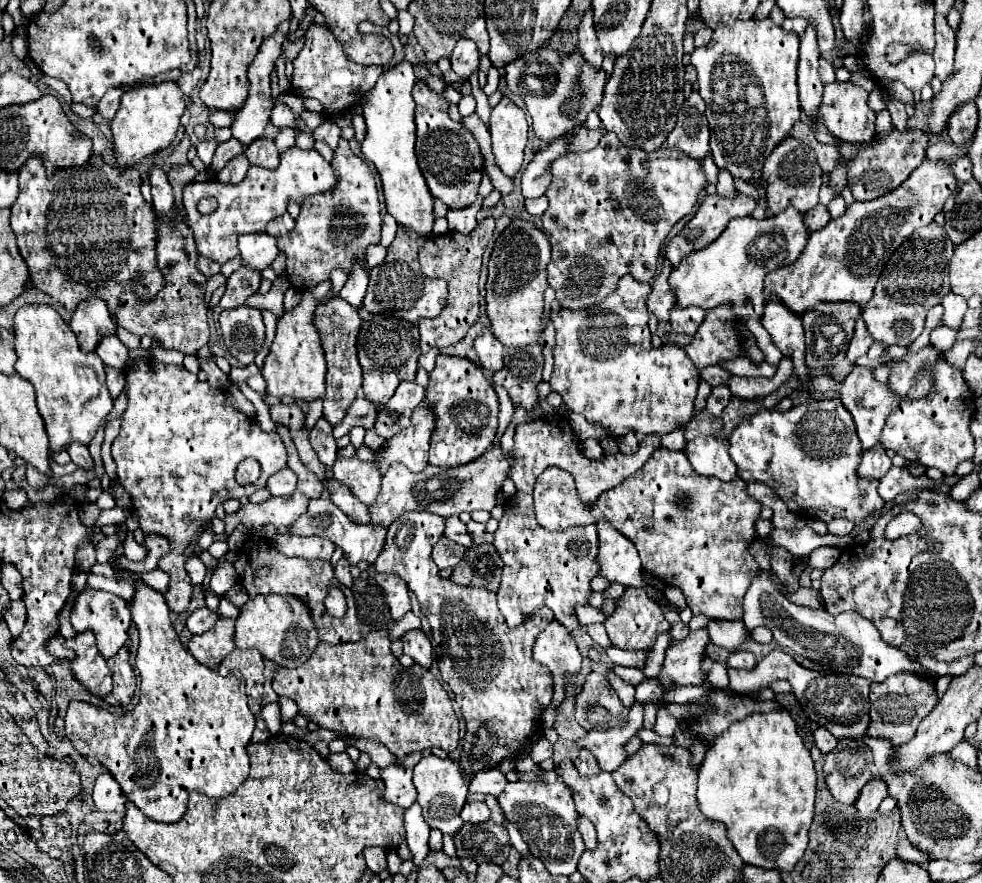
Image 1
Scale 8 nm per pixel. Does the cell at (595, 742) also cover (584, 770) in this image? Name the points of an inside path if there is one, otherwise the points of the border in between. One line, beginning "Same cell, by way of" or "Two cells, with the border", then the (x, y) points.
Two cells, with the border (581, 750), (590, 751), (595, 756), (596, 762), (599, 762), (600, 772)

